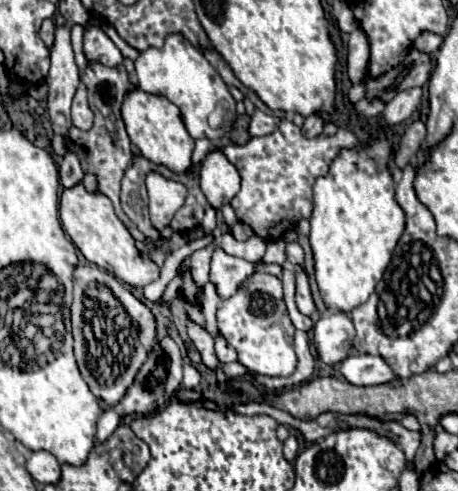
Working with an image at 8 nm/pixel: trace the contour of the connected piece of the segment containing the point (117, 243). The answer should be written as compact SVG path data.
M77 184L75 188L63 190L61 202L59 202L59 214L61 214L61 226L71 236L73 244L81 250L81 254L97 264L99 268L105 268L115 278L123 280L129 286L147 286L149 282L159 278L159 266L151 258L143 258L135 246L135 240L127 226L117 218L113 212L113 204L103 194L89 194L83 184Z

